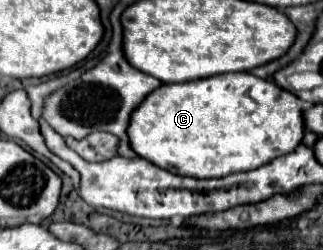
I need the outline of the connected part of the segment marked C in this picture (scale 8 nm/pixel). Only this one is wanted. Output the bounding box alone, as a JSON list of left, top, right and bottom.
[126,72,304,178]

